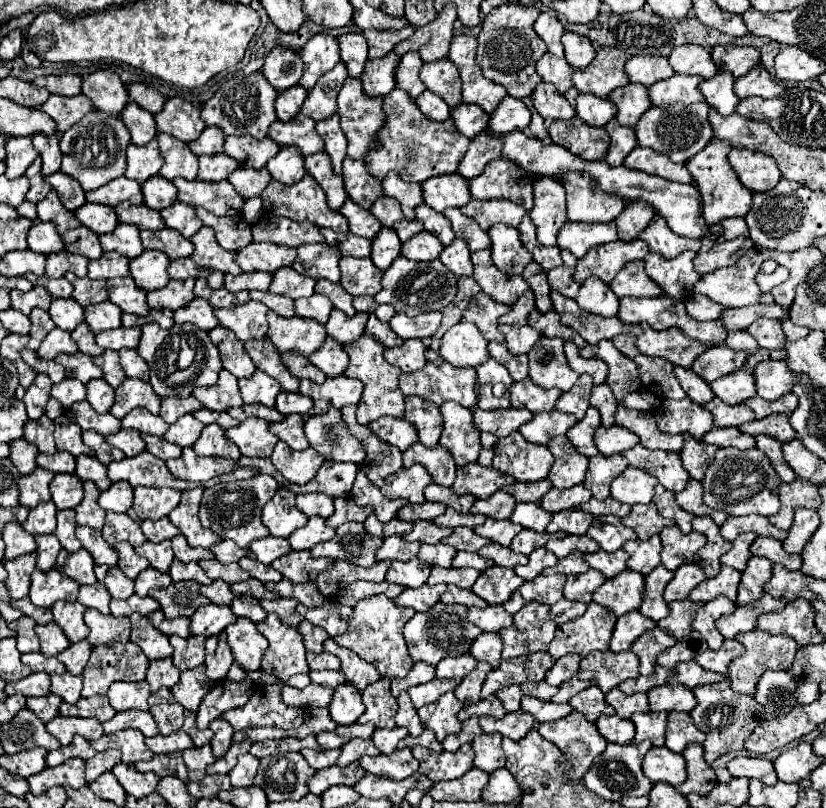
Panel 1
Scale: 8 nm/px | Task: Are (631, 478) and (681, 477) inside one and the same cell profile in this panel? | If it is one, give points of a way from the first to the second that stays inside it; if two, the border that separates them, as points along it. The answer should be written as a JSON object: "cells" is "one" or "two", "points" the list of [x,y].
{"cells":"two","points":[[628,466],[637,469],[642,469],[643,471],[650,473],[651,475],[653,475],[653,477],[657,478],[658,484]]}

